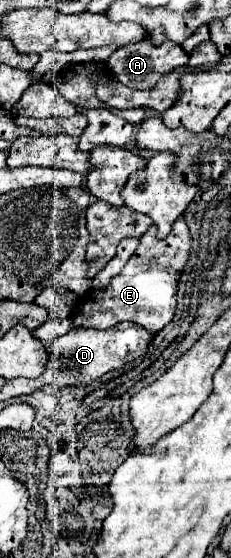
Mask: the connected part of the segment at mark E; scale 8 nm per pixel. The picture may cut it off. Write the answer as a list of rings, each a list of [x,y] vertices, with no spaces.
[[[181,216],[179,222],[173,224],[173,230],[165,240],[157,238],[155,224],[139,238],[139,248],[127,260],[125,268],[109,282],[109,286],[101,292],[87,292],[77,300],[73,310],[73,326],[85,328],[111,328],[123,320],[135,322],[147,328],[151,334],[157,334],[177,310],[177,286],[183,274],[183,268],[191,254],[191,234]]]

